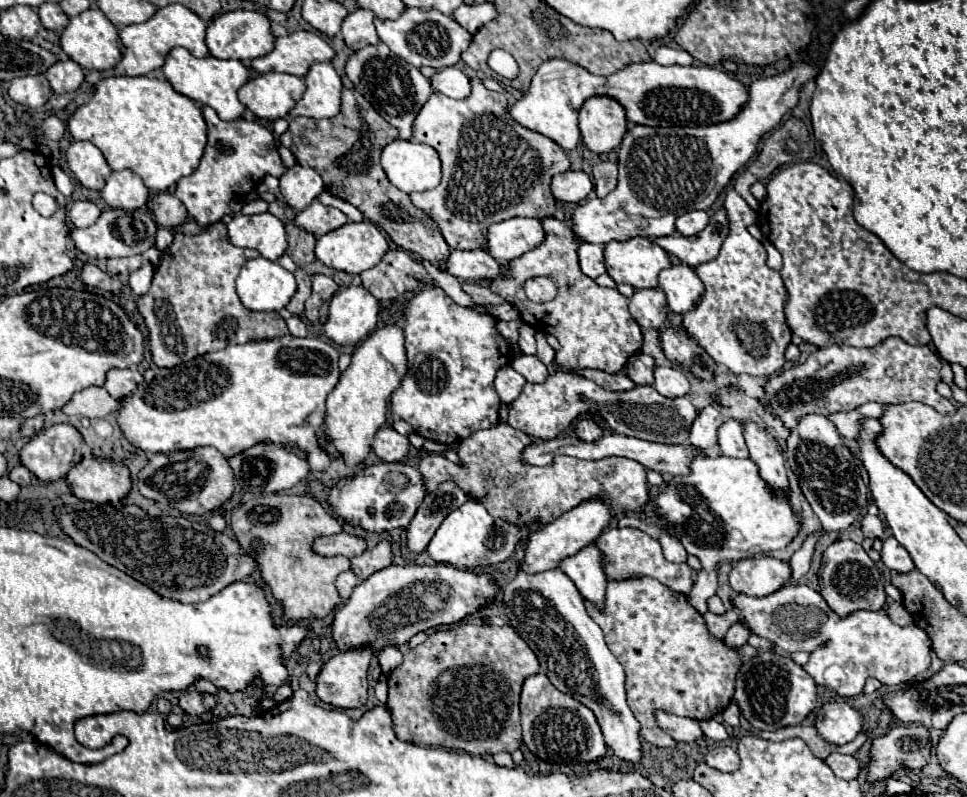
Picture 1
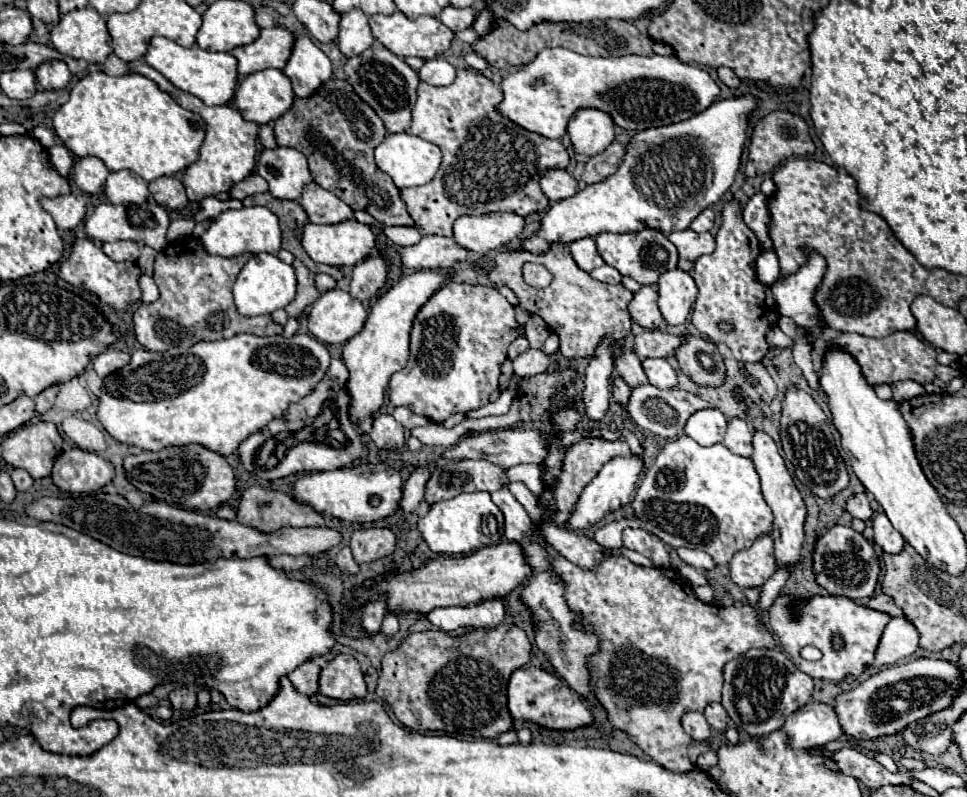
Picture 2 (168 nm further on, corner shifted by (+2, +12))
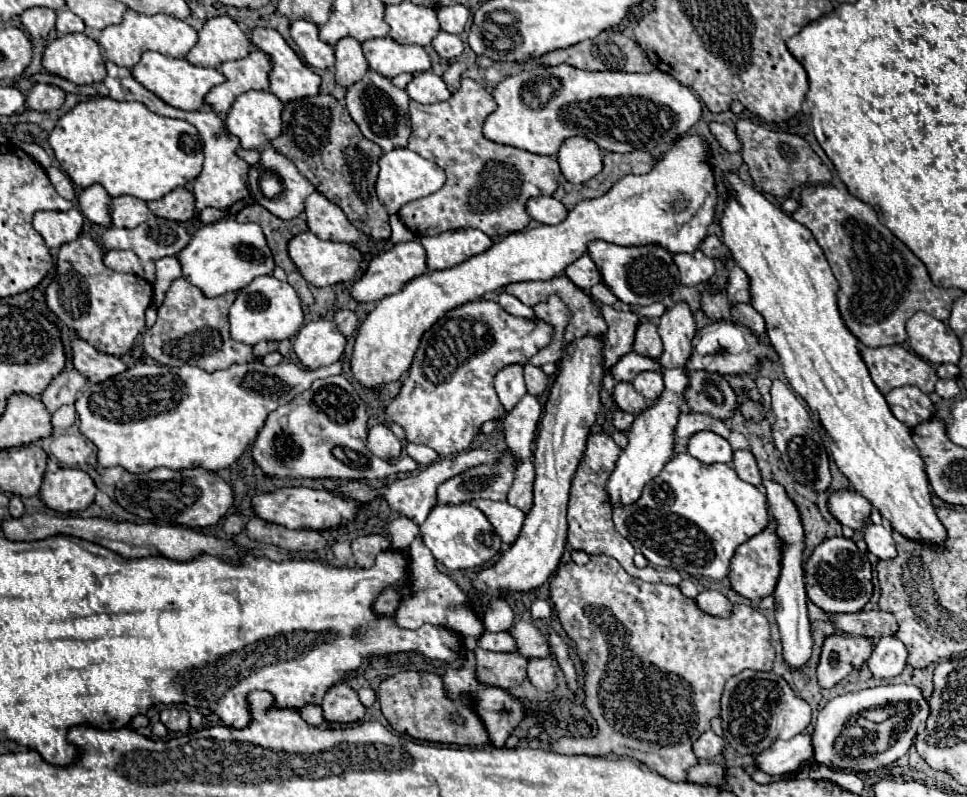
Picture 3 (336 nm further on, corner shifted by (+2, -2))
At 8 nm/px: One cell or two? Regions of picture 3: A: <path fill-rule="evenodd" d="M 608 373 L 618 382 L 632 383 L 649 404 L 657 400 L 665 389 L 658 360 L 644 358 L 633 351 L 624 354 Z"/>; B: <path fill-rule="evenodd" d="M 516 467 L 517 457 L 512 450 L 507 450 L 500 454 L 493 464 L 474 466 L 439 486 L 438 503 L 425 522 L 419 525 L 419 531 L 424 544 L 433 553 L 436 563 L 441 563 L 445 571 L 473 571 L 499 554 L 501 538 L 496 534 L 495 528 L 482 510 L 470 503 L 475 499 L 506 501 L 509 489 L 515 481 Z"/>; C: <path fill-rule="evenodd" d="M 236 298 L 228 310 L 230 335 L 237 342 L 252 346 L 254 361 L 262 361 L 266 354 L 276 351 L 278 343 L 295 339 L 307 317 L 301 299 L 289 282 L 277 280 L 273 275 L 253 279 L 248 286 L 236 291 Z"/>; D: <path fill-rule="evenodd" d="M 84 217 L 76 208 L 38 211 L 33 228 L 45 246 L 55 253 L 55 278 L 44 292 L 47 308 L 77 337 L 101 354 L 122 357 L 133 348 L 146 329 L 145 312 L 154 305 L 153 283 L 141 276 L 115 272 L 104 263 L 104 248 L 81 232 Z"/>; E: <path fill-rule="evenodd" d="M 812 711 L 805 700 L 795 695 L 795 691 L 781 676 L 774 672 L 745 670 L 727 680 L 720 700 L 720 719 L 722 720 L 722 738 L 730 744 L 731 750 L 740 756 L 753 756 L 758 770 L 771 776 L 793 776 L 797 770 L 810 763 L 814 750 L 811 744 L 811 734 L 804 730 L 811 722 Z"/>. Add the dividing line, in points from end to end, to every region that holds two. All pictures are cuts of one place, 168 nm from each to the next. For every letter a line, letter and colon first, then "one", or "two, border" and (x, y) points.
A: two, border (660, 373), (653, 370), (643, 370), (632, 382)
B: two, border (438, 503), (454, 504), (469, 503)
C: two, border (277, 343), (274, 340), (258, 341), (252, 347)
D: two, border (81, 233), (72, 240), (63, 243), (54, 252)
E: two, border (803, 733), (797, 733), (788, 739), (775, 739), (753, 756)

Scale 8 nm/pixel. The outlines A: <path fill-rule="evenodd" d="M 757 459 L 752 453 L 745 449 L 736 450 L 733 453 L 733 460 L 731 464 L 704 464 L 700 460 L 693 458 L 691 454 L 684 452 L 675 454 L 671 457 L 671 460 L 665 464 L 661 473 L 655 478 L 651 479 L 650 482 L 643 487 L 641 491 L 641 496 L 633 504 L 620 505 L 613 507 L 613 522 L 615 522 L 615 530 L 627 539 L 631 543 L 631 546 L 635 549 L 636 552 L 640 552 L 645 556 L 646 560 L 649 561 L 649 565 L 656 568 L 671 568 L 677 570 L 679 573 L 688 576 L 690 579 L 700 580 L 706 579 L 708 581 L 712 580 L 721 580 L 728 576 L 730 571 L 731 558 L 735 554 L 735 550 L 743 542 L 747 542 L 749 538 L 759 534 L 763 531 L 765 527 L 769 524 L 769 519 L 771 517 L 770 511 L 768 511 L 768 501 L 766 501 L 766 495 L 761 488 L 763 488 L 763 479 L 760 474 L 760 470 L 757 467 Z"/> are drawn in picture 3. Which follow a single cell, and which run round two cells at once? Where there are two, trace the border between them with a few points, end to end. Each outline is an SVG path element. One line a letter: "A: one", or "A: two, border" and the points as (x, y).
A: two, border (731, 463), (734, 471), (743, 480), (760, 489)

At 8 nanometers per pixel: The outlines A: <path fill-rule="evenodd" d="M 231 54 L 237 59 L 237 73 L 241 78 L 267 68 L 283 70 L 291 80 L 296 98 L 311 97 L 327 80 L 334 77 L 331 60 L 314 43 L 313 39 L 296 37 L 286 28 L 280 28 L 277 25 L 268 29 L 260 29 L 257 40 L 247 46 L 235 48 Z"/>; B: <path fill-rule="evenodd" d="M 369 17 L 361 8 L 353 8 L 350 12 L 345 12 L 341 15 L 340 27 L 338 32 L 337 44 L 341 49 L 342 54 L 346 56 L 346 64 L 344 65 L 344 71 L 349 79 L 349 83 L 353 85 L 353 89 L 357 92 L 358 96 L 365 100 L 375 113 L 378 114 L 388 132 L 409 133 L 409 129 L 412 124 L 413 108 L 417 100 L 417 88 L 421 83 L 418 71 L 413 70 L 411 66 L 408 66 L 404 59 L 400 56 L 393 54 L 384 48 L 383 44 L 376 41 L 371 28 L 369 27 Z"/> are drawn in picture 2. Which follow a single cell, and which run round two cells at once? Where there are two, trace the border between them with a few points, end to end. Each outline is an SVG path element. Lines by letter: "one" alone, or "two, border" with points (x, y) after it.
A: two, border (296, 37), (290, 53), (283, 69)
B: two, border (376, 41), (356, 55), (346, 59)

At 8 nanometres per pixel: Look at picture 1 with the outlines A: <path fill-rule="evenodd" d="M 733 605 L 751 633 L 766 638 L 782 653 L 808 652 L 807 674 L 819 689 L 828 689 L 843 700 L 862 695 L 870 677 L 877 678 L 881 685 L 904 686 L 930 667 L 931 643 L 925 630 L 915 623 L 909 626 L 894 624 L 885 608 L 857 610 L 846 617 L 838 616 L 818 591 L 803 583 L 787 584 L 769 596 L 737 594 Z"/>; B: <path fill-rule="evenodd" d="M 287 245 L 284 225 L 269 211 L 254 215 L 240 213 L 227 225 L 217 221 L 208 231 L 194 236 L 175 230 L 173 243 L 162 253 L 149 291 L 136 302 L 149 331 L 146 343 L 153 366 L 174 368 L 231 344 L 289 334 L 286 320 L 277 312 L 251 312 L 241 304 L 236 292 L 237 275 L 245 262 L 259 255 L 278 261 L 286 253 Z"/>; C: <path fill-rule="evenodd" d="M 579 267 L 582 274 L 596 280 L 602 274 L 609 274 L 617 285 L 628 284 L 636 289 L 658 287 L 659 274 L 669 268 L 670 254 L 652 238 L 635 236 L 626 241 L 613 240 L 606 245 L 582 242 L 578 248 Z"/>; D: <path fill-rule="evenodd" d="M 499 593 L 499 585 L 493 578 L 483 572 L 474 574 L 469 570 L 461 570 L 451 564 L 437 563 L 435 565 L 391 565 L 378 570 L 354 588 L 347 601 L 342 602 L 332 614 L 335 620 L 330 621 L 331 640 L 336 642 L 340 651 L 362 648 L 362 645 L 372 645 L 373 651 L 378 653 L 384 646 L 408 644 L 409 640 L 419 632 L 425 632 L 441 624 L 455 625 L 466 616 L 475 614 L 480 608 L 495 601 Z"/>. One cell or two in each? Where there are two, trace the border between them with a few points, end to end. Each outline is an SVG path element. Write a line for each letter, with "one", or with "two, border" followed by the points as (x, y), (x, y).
A: one
B: two, border (226, 225), (226, 238), (234, 246), (252, 248), (259, 254)
C: two, border (604, 245), (602, 255), (606, 272)
D: one

